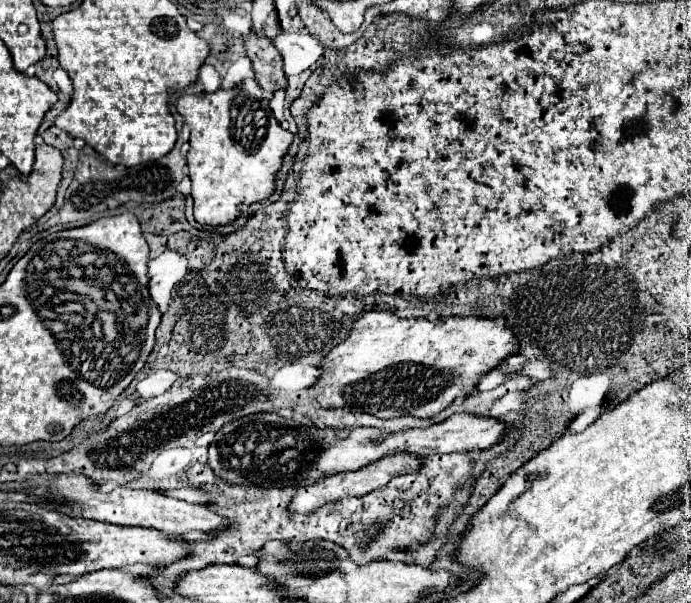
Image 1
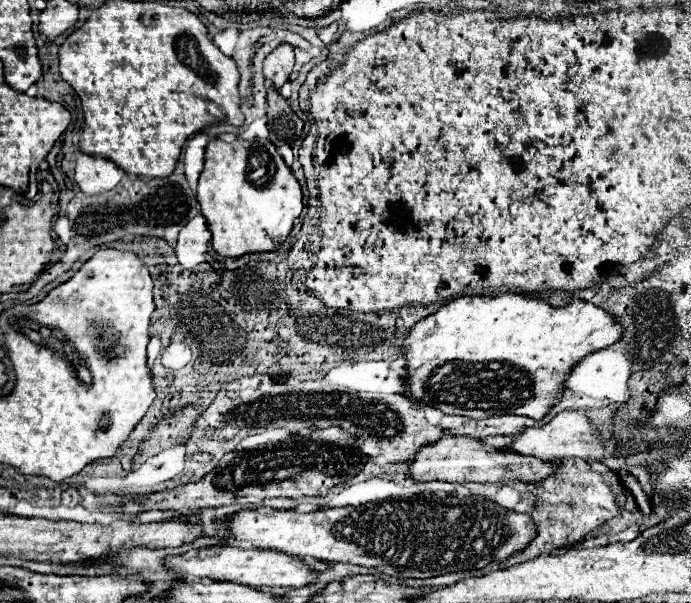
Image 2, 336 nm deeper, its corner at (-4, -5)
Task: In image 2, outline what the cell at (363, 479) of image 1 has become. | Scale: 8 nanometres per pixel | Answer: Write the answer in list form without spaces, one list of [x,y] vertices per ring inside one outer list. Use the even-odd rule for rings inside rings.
[[[442,436],[438,442],[426,444],[416,452],[416,458],[410,462],[408,474],[412,480],[418,482],[504,482],[504,480],[522,480],[522,482],[536,482],[546,478],[552,472],[552,464],[542,462],[534,456],[524,456],[512,450],[498,450],[492,446],[484,446],[482,442],[468,438],[468,436]]]

